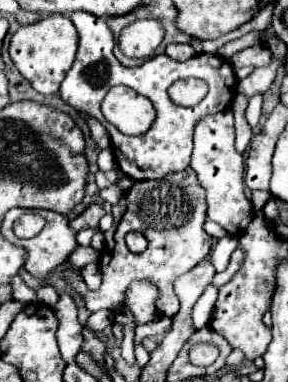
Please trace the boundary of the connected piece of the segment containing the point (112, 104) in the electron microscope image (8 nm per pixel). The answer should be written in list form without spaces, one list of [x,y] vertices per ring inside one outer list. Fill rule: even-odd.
[[[114,87],[104,103],[104,117],[118,127],[118,131],[126,135],[142,135],[150,129],[156,110],[146,97],[140,97],[136,91],[128,87]]]

